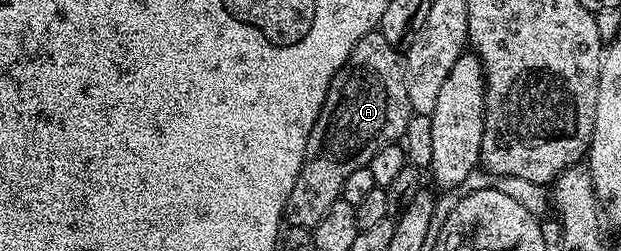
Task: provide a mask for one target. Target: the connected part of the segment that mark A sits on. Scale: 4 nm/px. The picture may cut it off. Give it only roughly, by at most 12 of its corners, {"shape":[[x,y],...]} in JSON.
{"shape":[[356,42],[306,140],[285,223],[315,228],[411,115],[403,53]]}

